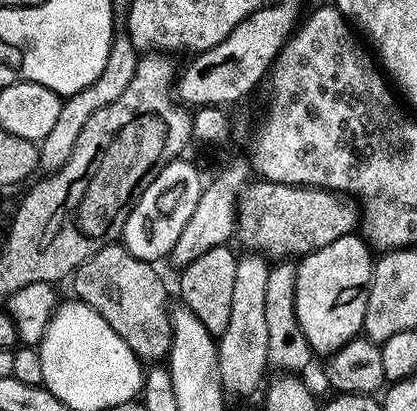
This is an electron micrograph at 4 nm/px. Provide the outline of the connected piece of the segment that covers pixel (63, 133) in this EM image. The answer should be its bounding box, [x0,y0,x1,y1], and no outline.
[37,33,140,171]

